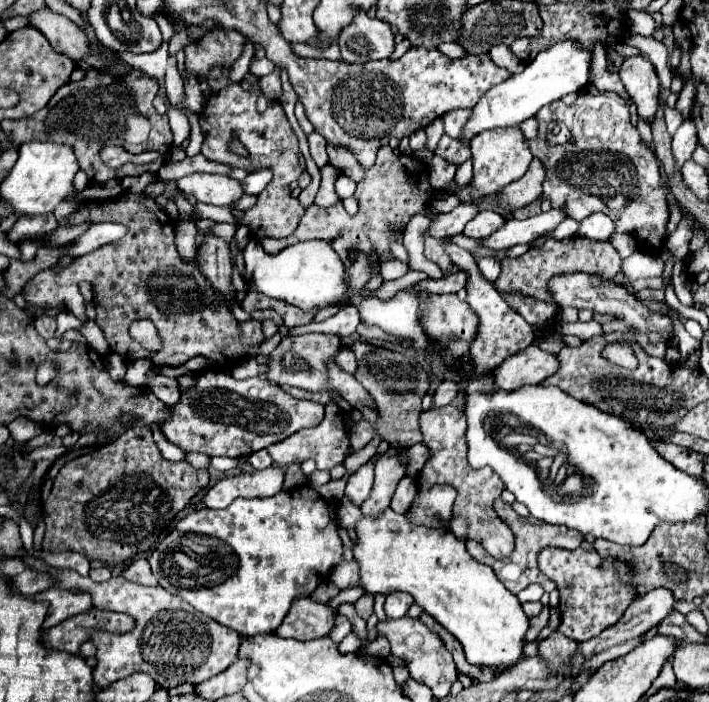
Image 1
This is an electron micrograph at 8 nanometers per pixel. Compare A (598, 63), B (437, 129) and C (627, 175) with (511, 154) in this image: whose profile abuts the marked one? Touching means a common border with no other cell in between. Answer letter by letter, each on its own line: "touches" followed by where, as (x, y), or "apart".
A: apart
B: apart
C: touches (530, 149)

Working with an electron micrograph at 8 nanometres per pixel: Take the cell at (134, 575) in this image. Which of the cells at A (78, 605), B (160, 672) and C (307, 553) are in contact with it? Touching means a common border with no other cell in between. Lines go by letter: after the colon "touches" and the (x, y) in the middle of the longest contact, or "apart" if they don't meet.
A: apart
B: touches (137, 582)
C: touches (151, 570)

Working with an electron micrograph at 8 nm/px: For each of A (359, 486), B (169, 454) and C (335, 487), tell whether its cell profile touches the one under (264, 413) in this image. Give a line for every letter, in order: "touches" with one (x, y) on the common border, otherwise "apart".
A: apart
B: touches (170, 441)
C: apart

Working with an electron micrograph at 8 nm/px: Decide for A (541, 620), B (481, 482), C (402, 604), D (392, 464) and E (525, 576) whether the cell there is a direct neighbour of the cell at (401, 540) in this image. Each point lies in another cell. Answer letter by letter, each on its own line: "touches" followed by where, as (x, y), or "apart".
A: touches (527, 630)
B: touches (453, 534)
C: touches (403, 591)
D: touches (378, 517)
E: touches (491, 567)

